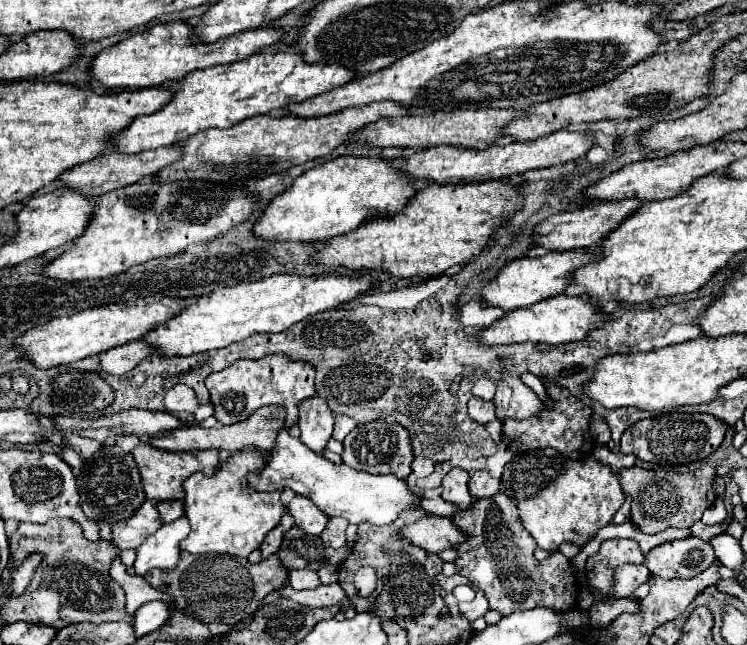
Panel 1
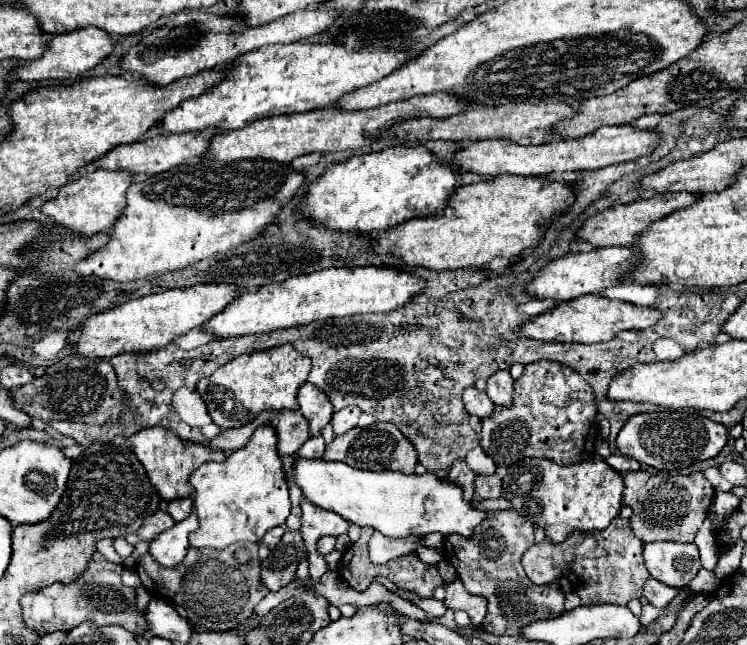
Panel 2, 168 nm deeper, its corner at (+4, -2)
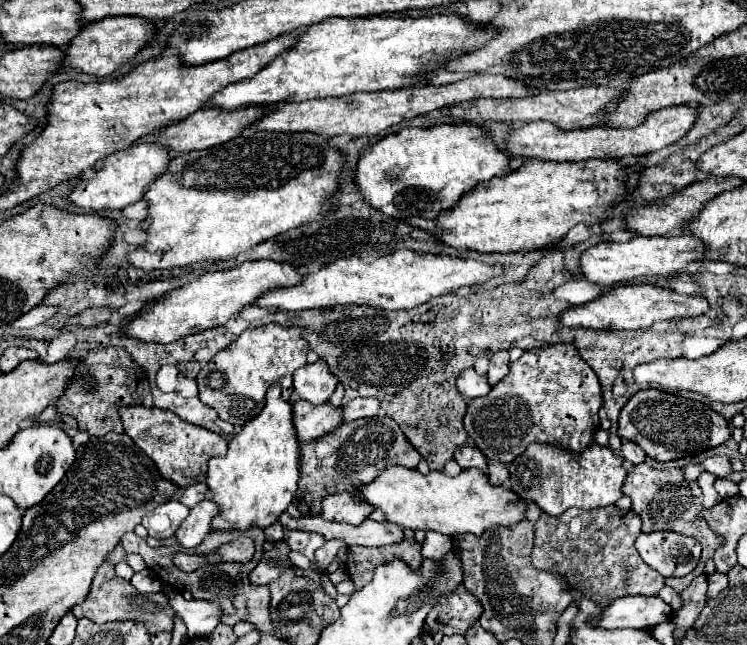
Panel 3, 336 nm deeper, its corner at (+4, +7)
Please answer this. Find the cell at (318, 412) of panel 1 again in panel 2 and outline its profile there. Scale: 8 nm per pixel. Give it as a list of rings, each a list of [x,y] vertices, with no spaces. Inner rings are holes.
[[[305,383],[297,393],[297,401],[299,401],[299,411],[309,421],[309,435],[311,437],[321,435],[323,427],[329,425],[333,415],[333,405],[329,405],[329,399],[321,393],[321,389]]]

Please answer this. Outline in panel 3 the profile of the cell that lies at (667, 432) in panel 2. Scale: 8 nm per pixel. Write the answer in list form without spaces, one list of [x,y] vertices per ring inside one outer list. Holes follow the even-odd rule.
[[[647,388],[635,392],[621,410],[617,434],[621,440],[639,444],[645,454],[657,462],[677,460],[683,456],[697,456],[707,448],[721,446],[731,438],[727,420],[713,412],[707,404],[695,402],[671,392]]]

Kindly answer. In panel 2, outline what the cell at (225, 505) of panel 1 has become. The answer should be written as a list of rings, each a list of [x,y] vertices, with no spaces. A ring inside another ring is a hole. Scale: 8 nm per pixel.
[[[261,425],[251,435],[251,441],[233,451],[223,463],[209,461],[191,473],[189,481],[195,489],[193,511],[199,517],[199,529],[189,535],[191,547],[225,549],[239,541],[261,541],[269,529],[285,523],[291,503],[283,463],[275,445],[275,431],[269,425]]]

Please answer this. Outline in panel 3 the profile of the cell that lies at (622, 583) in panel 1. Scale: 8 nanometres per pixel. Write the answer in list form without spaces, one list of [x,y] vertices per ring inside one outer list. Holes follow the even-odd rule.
[[[665,586],[661,592],[659,592],[659,596],[673,608],[673,612],[675,610],[679,610],[681,606],[683,606],[683,600],[681,600],[681,596],[679,596],[679,592],[675,592],[673,588],[669,588],[669,586]]]

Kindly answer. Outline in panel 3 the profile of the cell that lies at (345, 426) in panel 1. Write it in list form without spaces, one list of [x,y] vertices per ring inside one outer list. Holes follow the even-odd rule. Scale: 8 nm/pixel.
[[[355,398],[345,406],[345,422],[353,422],[357,418],[371,418],[379,412],[377,398]]]

